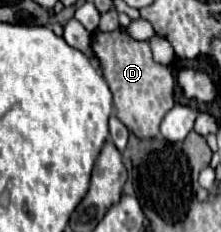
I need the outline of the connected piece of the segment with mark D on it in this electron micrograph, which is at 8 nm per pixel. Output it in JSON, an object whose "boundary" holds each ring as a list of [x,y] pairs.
{"boundary":[[[115,28],[113,32],[95,30],[93,34],[97,34],[97,40],[93,38],[93,44],[91,44],[93,58],[99,64],[99,70],[113,92],[117,118],[129,128],[129,132],[137,136],[143,136],[143,138],[157,136],[161,120],[175,104],[173,72],[167,66],[153,60],[149,42],[131,38],[125,28]]]}

